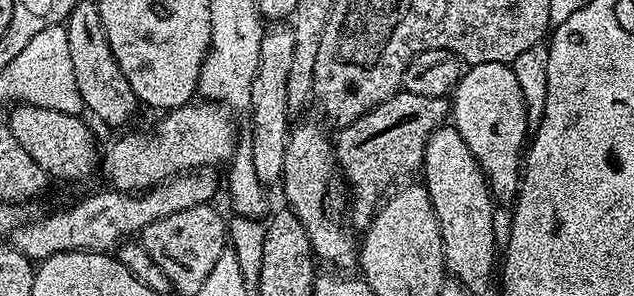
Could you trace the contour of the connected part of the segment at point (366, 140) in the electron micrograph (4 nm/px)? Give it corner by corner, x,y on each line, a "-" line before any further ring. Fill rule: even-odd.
402,89
336,132
335,163
353,190
353,223
358,232
364,233
373,224
378,204
394,184
408,180
412,171
422,170
427,141
431,133
446,122
450,111
448,98
419,97
419,93

